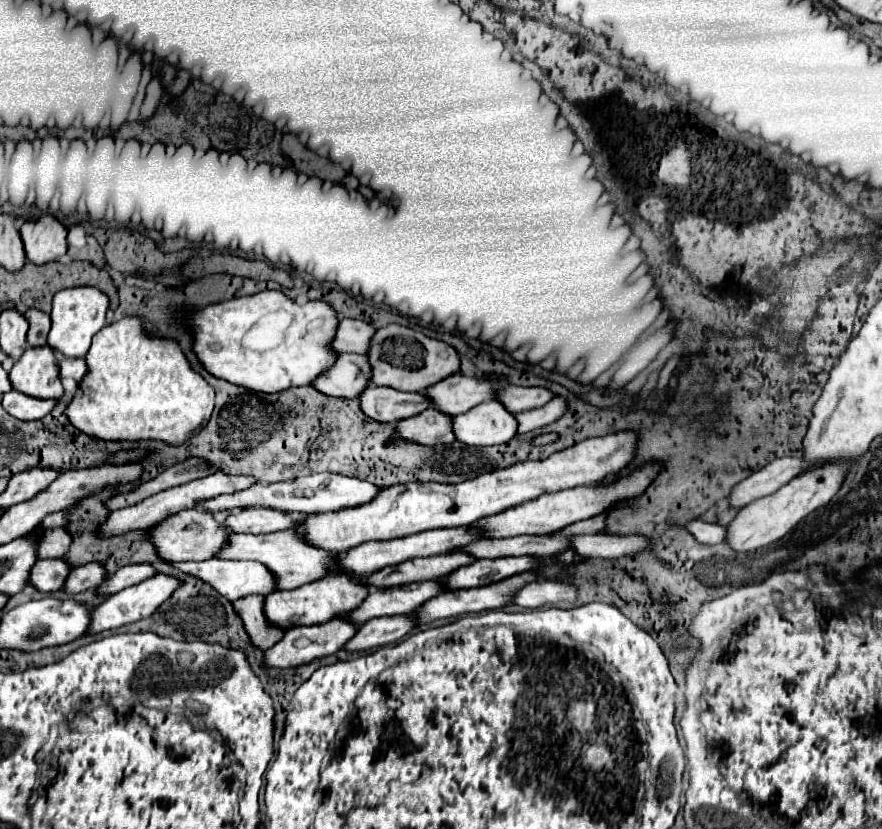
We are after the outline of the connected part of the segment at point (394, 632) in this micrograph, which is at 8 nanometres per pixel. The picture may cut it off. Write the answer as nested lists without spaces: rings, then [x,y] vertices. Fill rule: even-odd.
[[[395,615],[395,617],[377,617],[369,623],[363,623],[357,633],[345,643],[345,651],[367,651],[373,647],[389,645],[403,639],[417,627],[413,615]]]

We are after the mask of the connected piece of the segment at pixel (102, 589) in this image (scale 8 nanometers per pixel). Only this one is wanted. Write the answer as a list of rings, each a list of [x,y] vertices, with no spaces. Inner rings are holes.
[[[147,563],[139,565],[129,565],[129,567],[119,567],[117,573],[109,575],[95,591],[97,595],[115,595],[125,587],[131,587],[135,583],[141,583],[143,579],[149,579],[155,575],[155,569]]]

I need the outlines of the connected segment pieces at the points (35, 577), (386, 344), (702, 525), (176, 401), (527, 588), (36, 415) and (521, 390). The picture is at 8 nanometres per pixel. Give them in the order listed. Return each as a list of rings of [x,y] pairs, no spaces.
[[[41,559],[29,571],[29,585],[33,585],[37,591],[43,593],[59,591],[69,571],[71,567],[63,559]]]
[[[389,323],[375,331],[369,343],[367,359],[371,365],[369,385],[391,387],[397,391],[411,393],[421,393],[425,391],[425,387],[433,387],[433,383],[439,383],[441,379],[459,371],[459,353],[451,345],[437,339],[429,339],[419,331],[397,323]]]
[[[689,521],[685,523],[685,529],[697,539],[697,543],[703,545],[717,545],[721,539],[725,539],[725,527],[717,523],[705,523],[705,521]]]
[[[125,317],[103,327],[85,355],[87,373],[65,409],[65,415],[77,431],[101,441],[163,441],[171,447],[183,445],[211,419],[215,391],[199,373],[193,373],[181,347],[169,339],[151,339],[141,329],[139,317]]]
[[[533,581],[523,585],[513,597],[513,605],[525,609],[537,609],[543,605],[553,605],[557,601],[573,603],[577,597],[577,589],[573,585],[563,585],[557,581]]]
[[[9,391],[3,395],[3,409],[19,419],[19,421],[37,421],[41,417],[45,417],[53,405],[57,401],[49,401],[49,399],[29,399],[27,395],[21,395],[19,391]]]
[[[507,385],[507,387],[501,387],[495,393],[495,399],[509,413],[515,415],[515,413],[537,409],[537,407],[549,403],[553,399],[553,395],[551,395],[551,391],[547,391],[543,387],[515,387],[515,385]]]

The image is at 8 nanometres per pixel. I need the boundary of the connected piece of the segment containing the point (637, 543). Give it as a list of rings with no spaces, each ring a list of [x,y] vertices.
[[[571,535],[569,549],[581,557],[601,557],[601,559],[617,559],[621,555],[633,555],[633,551],[641,547],[641,535],[613,539],[607,535]]]

